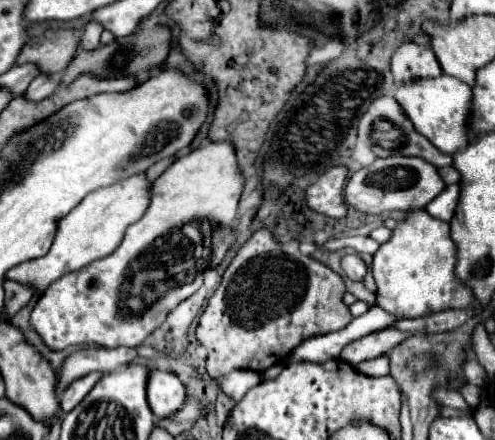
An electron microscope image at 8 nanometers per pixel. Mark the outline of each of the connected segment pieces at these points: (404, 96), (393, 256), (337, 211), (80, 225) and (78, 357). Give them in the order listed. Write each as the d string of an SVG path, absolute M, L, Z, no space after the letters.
M443 73L439 75L439 79L411 79L411 83L399 83L395 89L395 99L413 121L415 131L427 137L443 153L451 155L459 147L469 143L467 111L471 111L471 87L457 77Z
M425 209L407 213L407 219L393 229L391 239L373 256L371 269L377 284L376 305L397 319L471 307L475 303L473 291L455 279L457 247L451 241L449 223L431 217Z
M333 167L323 173L309 189L307 189L307 203L313 211L325 213L329 217L343 217L347 205L343 201L343 185L347 177L347 167Z
M133 175L123 183L103 187L87 195L67 217L59 221L53 245L47 255L29 259L7 271L7 279L33 287L35 293L43 293L53 281L61 279L69 271L77 271L95 259L107 257L123 241L123 235L131 223L135 223L149 205L149 181L145 175Z
M83 349L73 353L61 369L61 379L57 381L57 393L61 393L71 381L85 377L91 371L103 371L103 373L111 373L119 367L125 367L127 363L131 363L137 357L135 349Z

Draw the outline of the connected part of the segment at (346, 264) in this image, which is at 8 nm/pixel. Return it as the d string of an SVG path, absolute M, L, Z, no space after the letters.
M343 255L343 271L347 273L349 279L361 281L365 277L367 265L363 263L363 259L359 255Z

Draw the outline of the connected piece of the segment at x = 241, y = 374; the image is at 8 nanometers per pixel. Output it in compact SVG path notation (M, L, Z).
M233 371L229 373L223 381L219 381L219 387L233 397L235 401L239 401L251 387L255 387L261 381L261 375L255 371Z

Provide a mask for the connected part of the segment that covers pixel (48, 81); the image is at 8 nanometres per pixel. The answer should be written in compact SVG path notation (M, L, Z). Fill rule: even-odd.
M39 73L39 75L31 81L31 85L27 87L27 91L25 91L23 97L25 97L25 99L31 99L31 101L41 101L41 99L49 97L59 85L61 85L59 77L51 77L51 75Z

